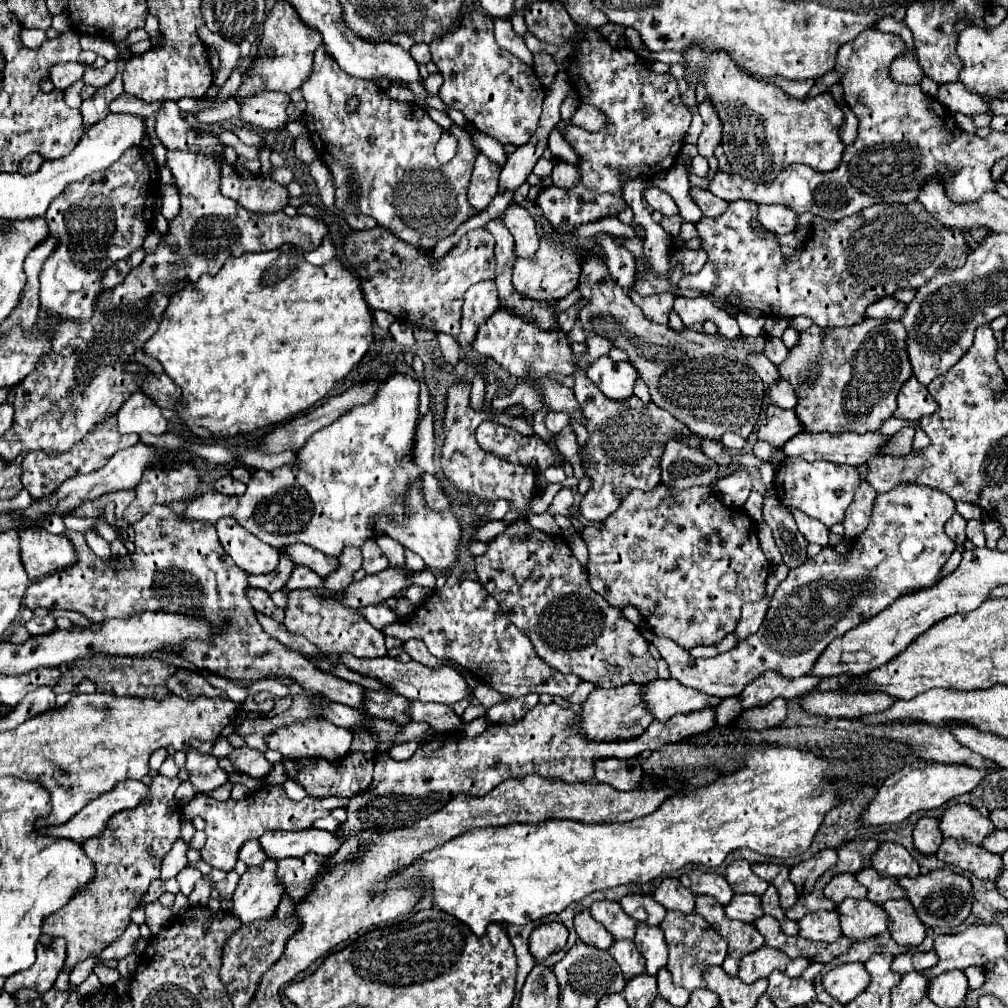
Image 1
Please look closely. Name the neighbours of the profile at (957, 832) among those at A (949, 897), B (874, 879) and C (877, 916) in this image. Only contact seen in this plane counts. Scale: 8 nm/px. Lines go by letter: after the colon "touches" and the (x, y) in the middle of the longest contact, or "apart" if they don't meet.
A: apart
B: apart
C: apart

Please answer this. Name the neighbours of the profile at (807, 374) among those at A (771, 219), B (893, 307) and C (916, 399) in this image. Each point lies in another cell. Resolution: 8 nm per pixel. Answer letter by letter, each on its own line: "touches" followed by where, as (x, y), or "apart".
A: apart
B: touches (882, 319)
C: touches (898, 393)

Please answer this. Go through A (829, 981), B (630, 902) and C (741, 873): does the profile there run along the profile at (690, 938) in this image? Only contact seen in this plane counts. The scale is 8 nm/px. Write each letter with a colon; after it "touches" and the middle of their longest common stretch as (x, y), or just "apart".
A: apart
B: touches (663, 918)
C: apart

